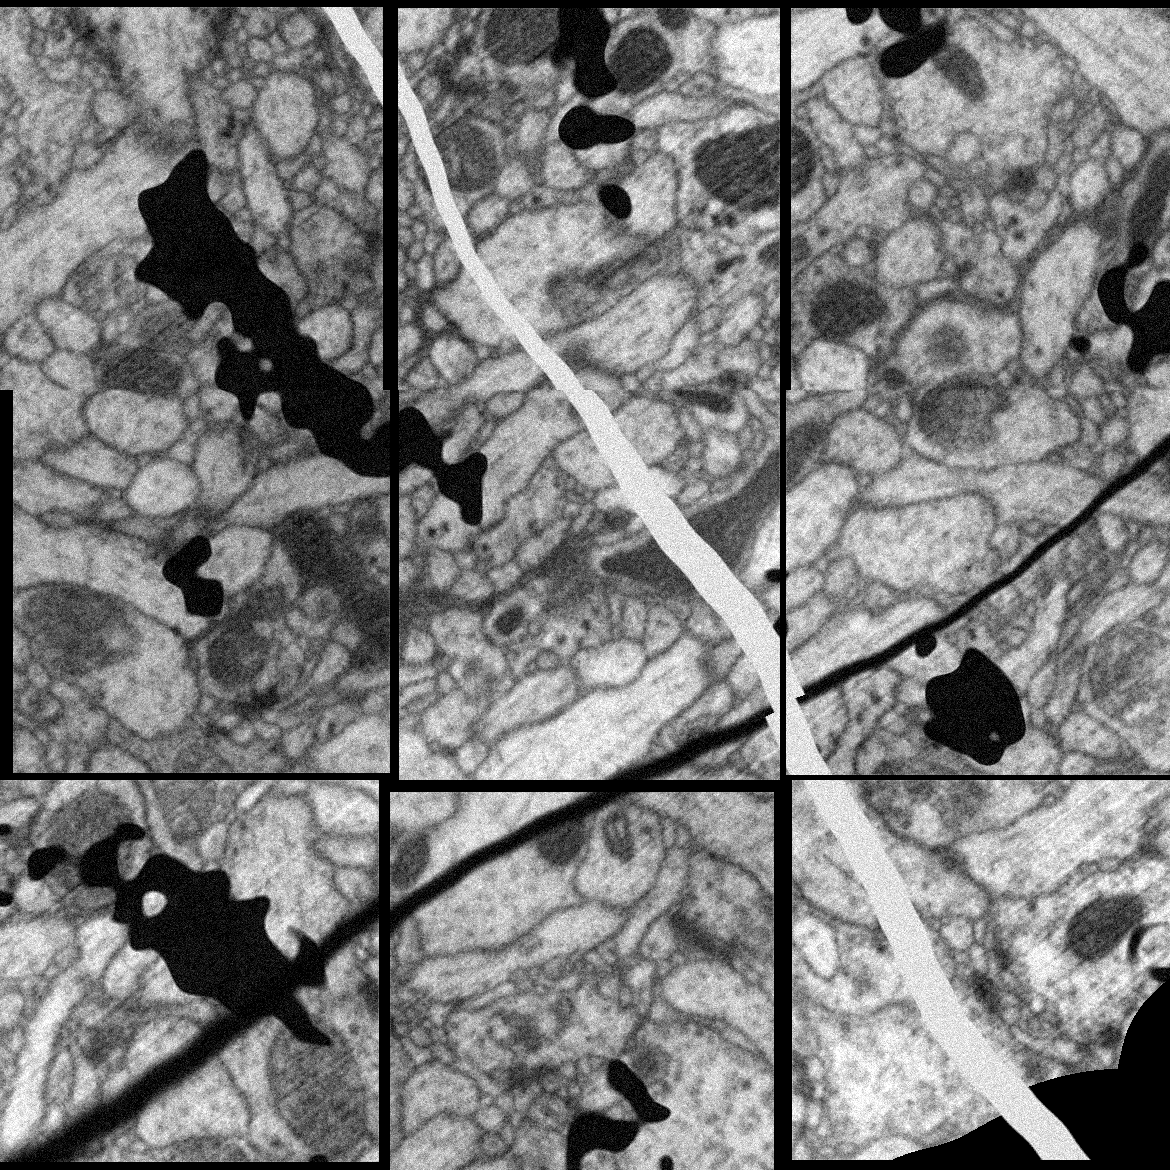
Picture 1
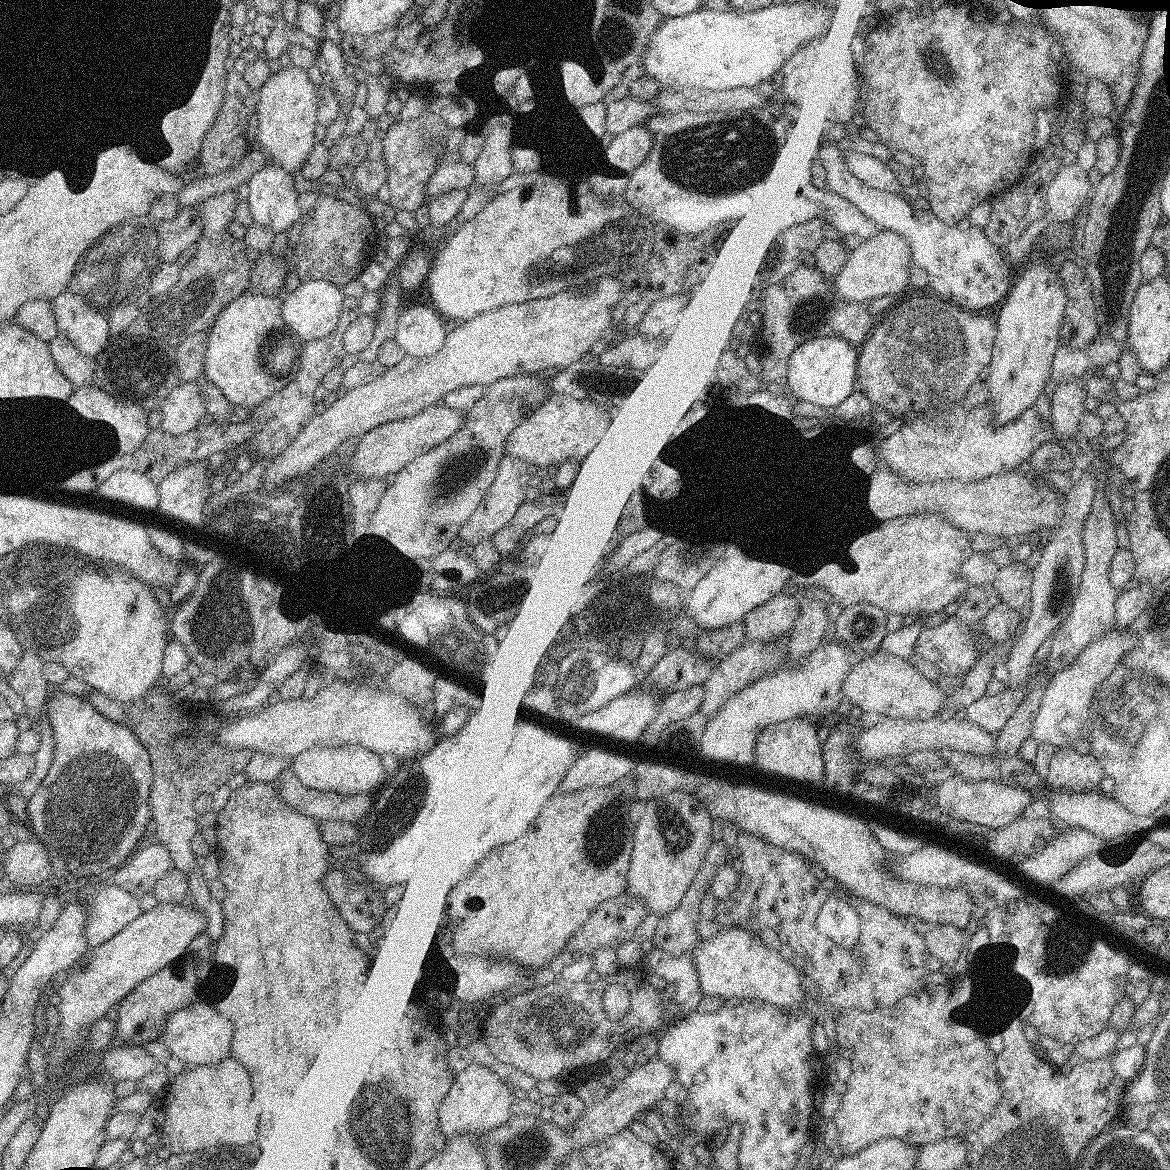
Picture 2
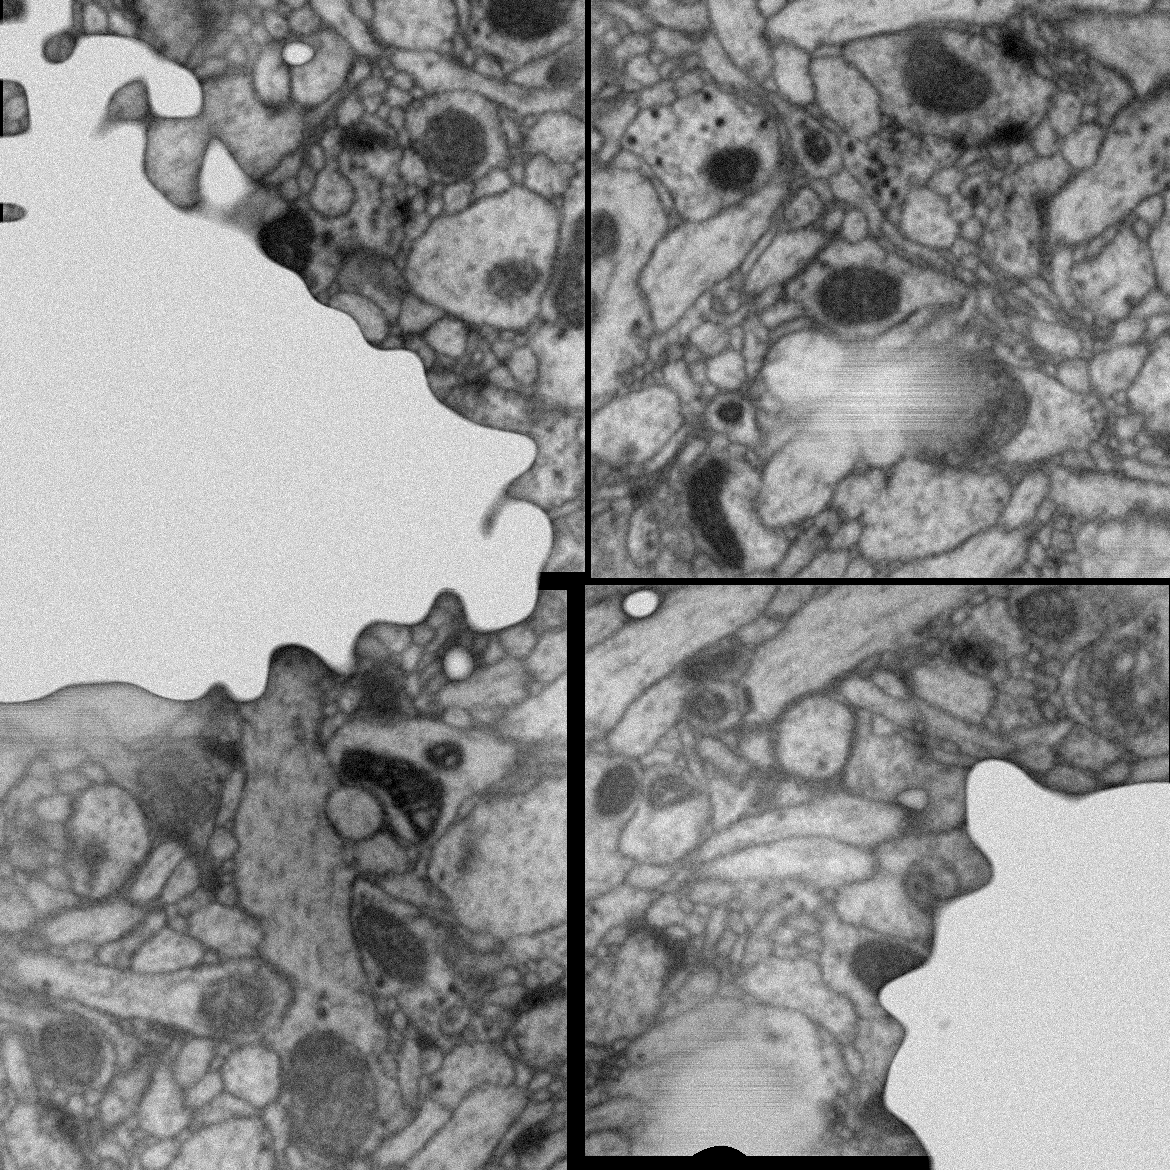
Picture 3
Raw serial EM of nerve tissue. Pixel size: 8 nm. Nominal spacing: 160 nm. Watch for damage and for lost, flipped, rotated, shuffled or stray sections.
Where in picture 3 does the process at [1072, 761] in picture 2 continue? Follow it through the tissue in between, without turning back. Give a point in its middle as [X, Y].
[1082, 747]

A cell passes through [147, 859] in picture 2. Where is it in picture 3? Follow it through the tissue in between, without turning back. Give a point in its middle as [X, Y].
[186, 877]

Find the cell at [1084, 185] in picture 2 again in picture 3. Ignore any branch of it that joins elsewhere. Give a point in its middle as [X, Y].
[1082, 148]

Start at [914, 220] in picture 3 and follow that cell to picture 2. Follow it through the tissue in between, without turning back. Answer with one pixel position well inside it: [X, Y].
[881, 266]

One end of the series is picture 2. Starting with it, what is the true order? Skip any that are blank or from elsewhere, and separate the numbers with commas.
2, 1, 3

